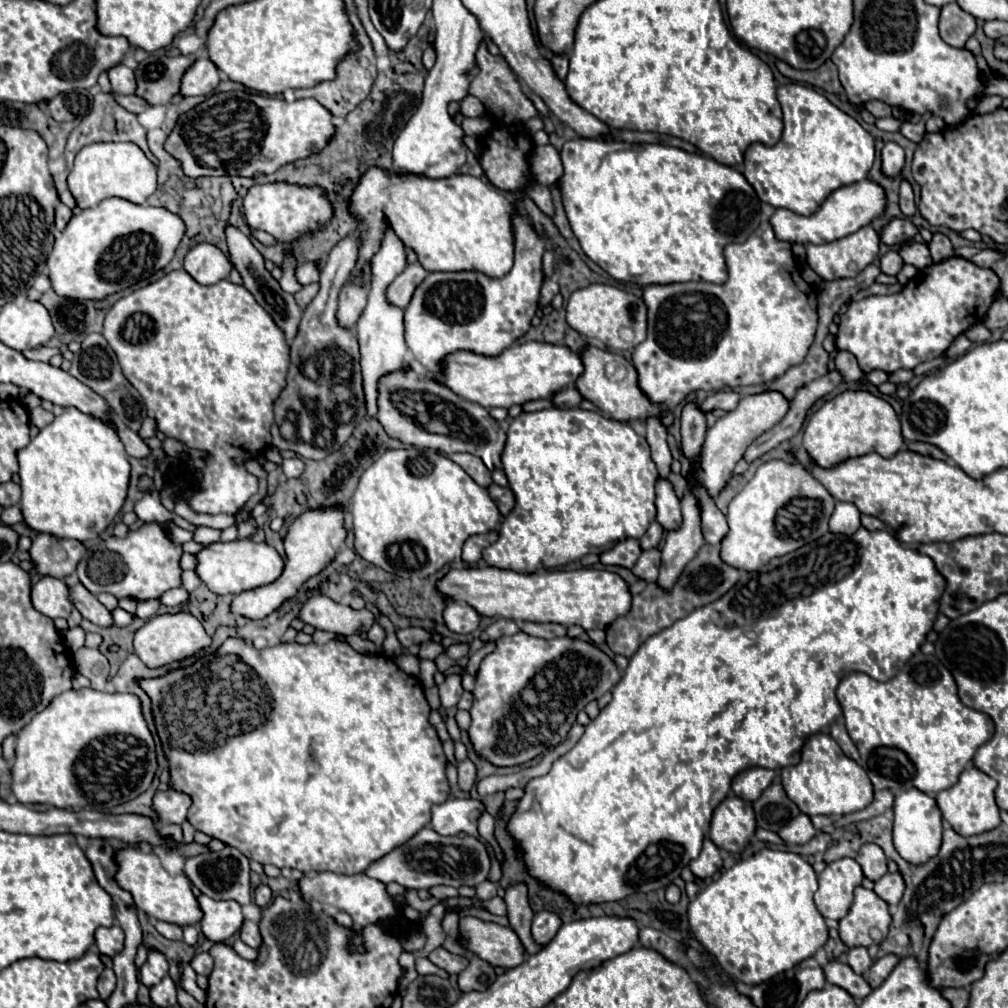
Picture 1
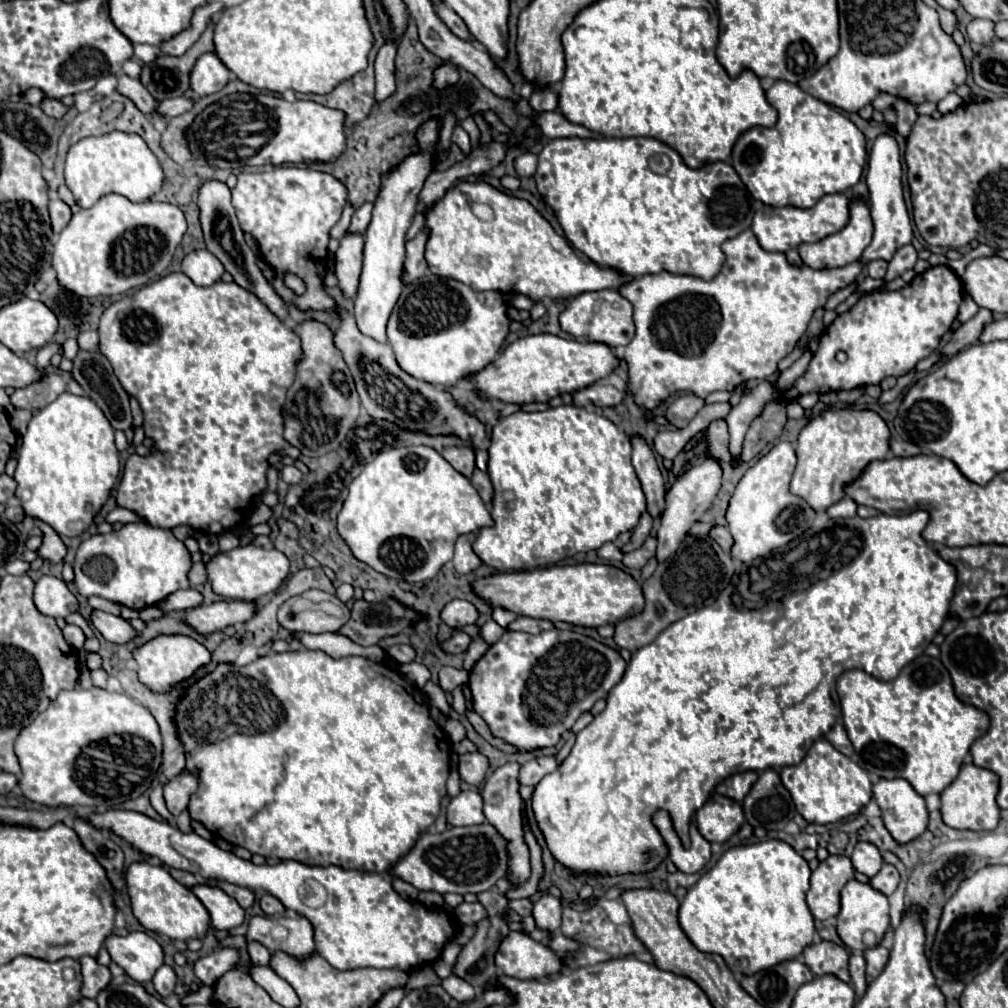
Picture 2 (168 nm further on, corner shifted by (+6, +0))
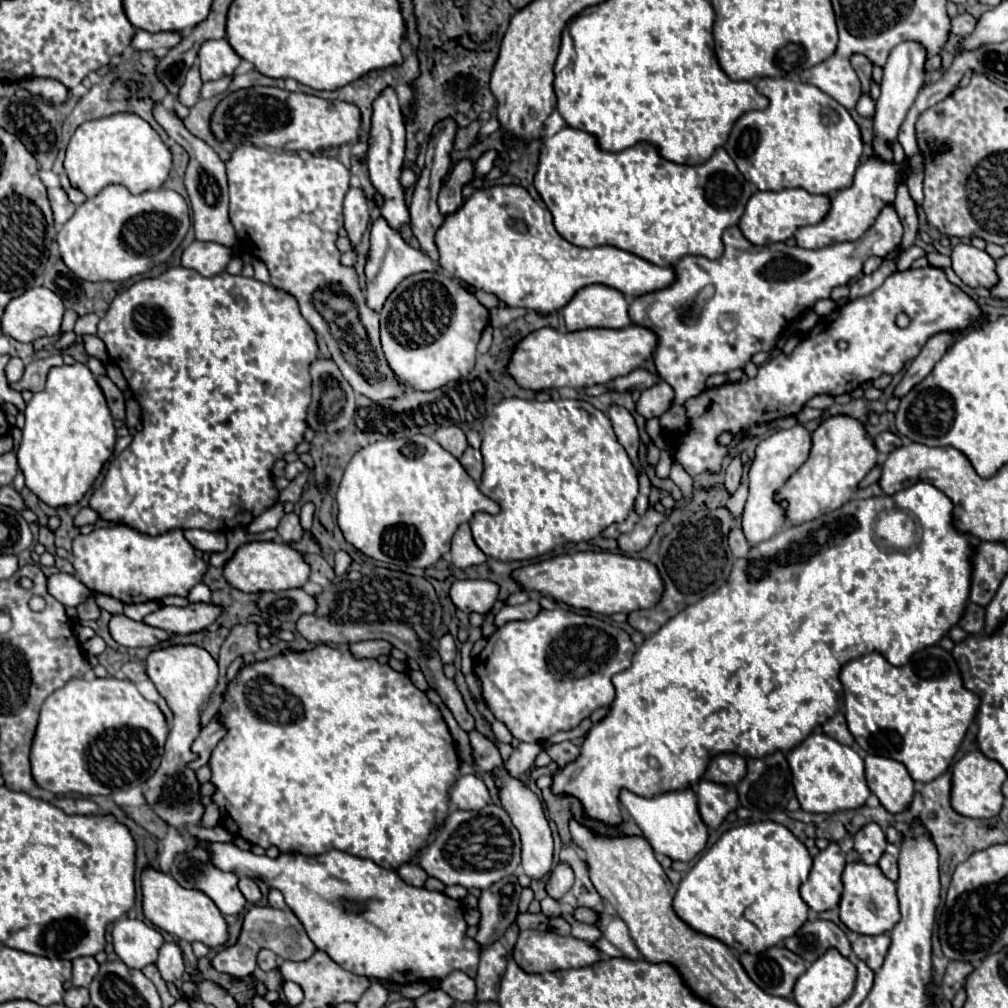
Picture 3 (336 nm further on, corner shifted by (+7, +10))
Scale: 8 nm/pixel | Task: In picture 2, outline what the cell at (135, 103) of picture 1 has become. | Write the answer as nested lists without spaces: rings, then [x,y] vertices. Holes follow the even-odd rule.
[[[172,98],[172,100],[158,100],[158,112],[164,114],[166,118],[170,116],[178,116],[186,110],[190,110],[192,106],[192,100],[188,98]]]

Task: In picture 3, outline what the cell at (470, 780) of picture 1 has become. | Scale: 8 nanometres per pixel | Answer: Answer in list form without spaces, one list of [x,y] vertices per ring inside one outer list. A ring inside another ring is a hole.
[[[477,730],[469,732],[469,740],[471,740],[471,746],[473,746],[473,754],[475,754],[475,770],[477,770],[477,774],[489,772],[495,766],[503,764],[501,754],[499,754],[493,740],[489,740],[487,736],[483,736]]]

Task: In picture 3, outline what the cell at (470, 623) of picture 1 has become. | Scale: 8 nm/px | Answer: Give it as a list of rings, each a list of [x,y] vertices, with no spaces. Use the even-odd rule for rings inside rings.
[[[457,580],[449,594],[459,610],[487,614],[497,600],[499,584],[489,580]]]

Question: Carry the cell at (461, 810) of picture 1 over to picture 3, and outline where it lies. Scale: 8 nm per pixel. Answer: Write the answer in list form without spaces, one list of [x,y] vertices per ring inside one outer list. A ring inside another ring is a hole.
[[[467,774],[455,782],[451,790],[451,802],[461,810],[481,810],[491,802],[491,794],[479,776]]]

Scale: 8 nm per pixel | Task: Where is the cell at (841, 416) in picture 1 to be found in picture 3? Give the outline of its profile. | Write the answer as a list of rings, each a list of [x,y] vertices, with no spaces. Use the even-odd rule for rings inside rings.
[[[829,416],[813,432],[813,448],[809,460],[775,494],[777,504],[787,504],[785,522],[795,526],[841,508],[853,498],[855,490],[859,488],[859,482],[877,462],[879,452],[875,450],[873,440],[869,438],[861,422],[847,416]]]

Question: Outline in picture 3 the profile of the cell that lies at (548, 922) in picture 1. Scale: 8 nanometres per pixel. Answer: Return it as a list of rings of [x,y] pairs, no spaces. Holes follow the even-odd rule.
[[[559,862],[559,864],[553,868],[553,872],[549,874],[547,884],[545,884],[549,896],[555,898],[555,900],[559,900],[559,898],[573,886],[573,880],[575,880],[575,876],[573,876],[571,866],[569,866],[567,862]]]

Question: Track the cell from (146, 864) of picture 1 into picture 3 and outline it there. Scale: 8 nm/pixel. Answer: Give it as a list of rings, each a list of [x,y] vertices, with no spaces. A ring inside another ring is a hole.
[[[155,870],[143,872],[141,890],[143,890],[143,914],[153,926],[189,942],[203,942],[209,948],[221,948],[227,944],[229,940],[227,922],[223,914],[217,910],[217,906],[213,906],[213,900],[209,896],[201,894],[199,890],[185,890],[169,874]]]

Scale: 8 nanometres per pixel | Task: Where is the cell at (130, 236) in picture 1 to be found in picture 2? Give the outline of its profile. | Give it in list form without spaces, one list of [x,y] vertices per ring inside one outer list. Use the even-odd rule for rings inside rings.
[[[108,194],[102,196],[92,208],[80,210],[72,216],[70,224],[60,232],[58,242],[54,244],[52,268],[56,270],[58,284],[78,296],[96,298],[96,296],[124,294],[130,288],[148,284],[168,268],[176,252],[176,246],[182,242],[184,232],[186,232],[186,220],[178,206],[168,202],[134,204],[120,194]]]

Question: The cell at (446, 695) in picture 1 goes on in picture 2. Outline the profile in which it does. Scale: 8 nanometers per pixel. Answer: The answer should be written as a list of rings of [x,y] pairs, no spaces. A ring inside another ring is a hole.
[[[444,666],[444,668],[440,670],[440,688],[442,688],[444,692],[454,692],[456,686],[466,684],[466,682],[468,682],[468,672],[466,672],[464,668],[458,670],[458,668],[454,668],[454,666]]]

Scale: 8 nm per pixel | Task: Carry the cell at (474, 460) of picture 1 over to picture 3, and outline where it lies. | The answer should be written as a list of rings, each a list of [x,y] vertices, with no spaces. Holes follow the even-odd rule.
[[[443,426],[441,430],[435,430],[433,438],[435,438],[445,450],[449,450],[455,458],[461,458],[463,450],[469,446],[463,430],[457,428],[457,426]]]

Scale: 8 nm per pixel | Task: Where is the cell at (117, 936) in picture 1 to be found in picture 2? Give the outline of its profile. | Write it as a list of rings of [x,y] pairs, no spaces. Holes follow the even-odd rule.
[[[132,932],[126,938],[112,934],[104,940],[104,946],[112,960],[120,964],[126,974],[140,984],[150,982],[154,972],[164,964],[160,944],[144,932]]]

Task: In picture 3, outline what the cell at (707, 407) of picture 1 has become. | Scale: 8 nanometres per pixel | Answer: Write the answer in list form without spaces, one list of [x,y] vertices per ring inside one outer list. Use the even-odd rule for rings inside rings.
[[[661,382],[649,390],[641,392],[639,402],[635,404],[637,414],[651,418],[651,416],[661,416],[663,412],[669,410],[673,400],[673,388],[667,382]]]

